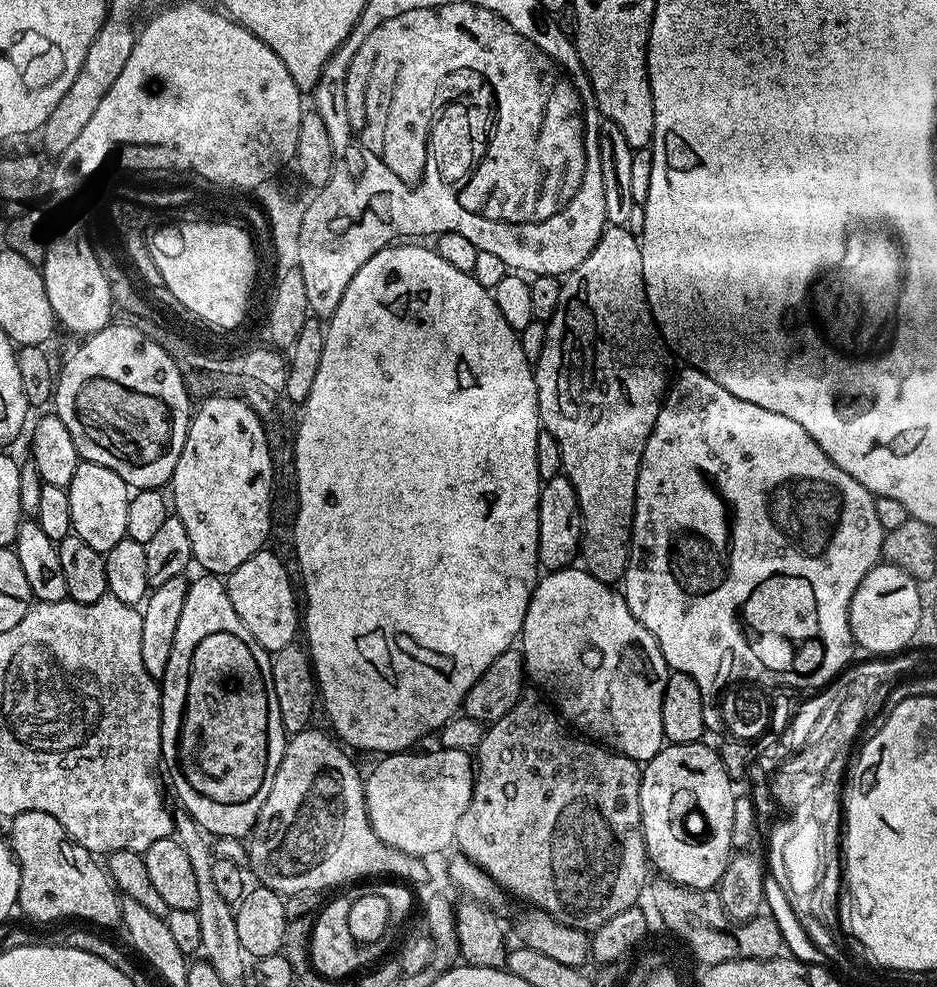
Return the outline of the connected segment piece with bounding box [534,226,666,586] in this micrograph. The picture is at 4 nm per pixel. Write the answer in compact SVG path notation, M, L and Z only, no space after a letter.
M608 226L600 233L594 250L584 259L569 276L560 280L560 293L558 294L558 306L554 306L554 314L546 325L546 342L542 346L542 354L534 366L534 387L536 390L536 410L543 427L552 431L560 451L562 471L568 476L576 491L578 506L580 507L580 521L584 538L582 541L582 568L594 582L616 586L620 583L620 575L624 569L626 558L626 530L628 529L628 511L630 510L630 494L632 493L632 472L634 471L634 458L642 446L642 442L648 433L648 427L652 425L652 416L656 413L658 401L662 396L662 389L666 384L666 372L664 376L664 364L666 357L658 338L654 338L654 330L646 318L646 310L642 306L640 287L638 286L638 274L636 273L636 250L633 241L620 226Z

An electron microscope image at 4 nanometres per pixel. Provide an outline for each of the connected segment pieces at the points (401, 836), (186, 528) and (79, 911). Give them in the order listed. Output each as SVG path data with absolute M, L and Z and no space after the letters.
M437 748L434 752L415 752L381 757L365 779L364 796L371 826L390 846L421 858L445 853L456 839L456 830L473 796L476 768L465 750Z
M203 394L194 400L194 407L190 412L188 421L188 433L186 434L186 446L180 455L178 466L174 466L174 474L170 481L170 504L178 522L182 522L182 530L186 534L188 543L188 558L193 565L198 567L212 578L223 578L233 572L246 558L250 558L256 552L265 547L268 540L268 524L270 525L270 501L272 499L272 453L268 450L268 436L264 432L264 423L260 420L260 413L253 404L242 398L234 398L231 394Z
M23 812L11 817L10 824L12 824L12 836L10 835L12 852L16 855L16 861L20 867L18 908L21 913L24 911L32 920L52 920L48 922L64 922L60 920L73 916L76 919L73 921L87 922L101 929L117 927L120 924L121 897L110 883L107 871L101 865L100 868L96 865L97 857L93 853L87 852L84 847L75 844L68 837L66 830L58 822L58 818L50 818L50 814L41 812Z

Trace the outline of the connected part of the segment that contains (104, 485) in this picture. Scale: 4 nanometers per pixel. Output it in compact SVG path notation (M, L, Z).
M82 462L74 470L74 478L66 490L70 502L72 532L94 550L107 554L118 542L127 537L126 510L130 499L128 483L106 466Z

